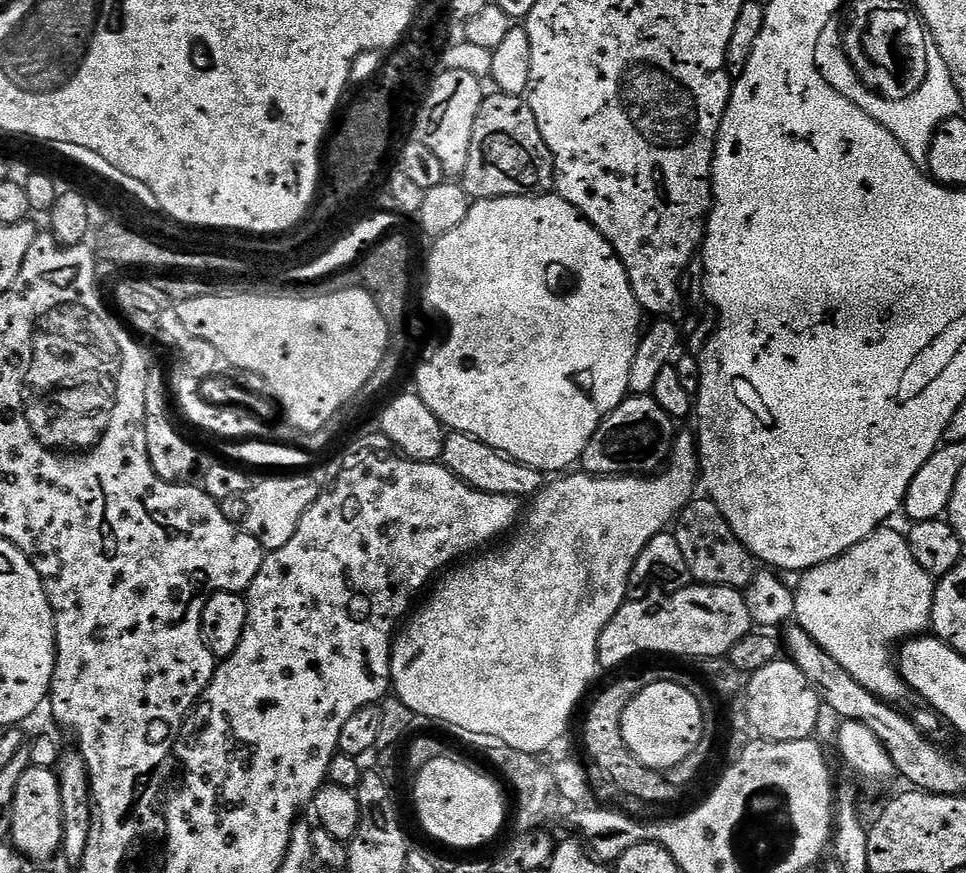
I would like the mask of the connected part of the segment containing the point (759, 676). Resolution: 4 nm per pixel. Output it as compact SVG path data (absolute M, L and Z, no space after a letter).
M778 658L770 666L751 673L747 677L748 689L743 693L746 698L746 714L749 726L761 741L794 742L815 737L816 727L820 724L822 705L820 695L806 682L806 674L794 666L787 658Z

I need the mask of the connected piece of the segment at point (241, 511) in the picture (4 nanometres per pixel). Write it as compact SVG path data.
M309 474L294 478L264 478L253 483L252 488L238 498L237 504L240 505L236 508L237 513L235 512L238 523L246 534L250 534L250 538L254 538L264 547L265 553L286 546L286 542L294 538L294 530L298 530L302 514L310 510L310 506L320 497L322 491L321 485L318 480L316 484L314 477L315 475Z

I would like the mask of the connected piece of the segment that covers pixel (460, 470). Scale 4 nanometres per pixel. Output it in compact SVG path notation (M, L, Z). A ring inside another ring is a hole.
M449 431L445 435L442 463L455 476L465 480L469 486L482 490L486 494L531 498L546 483L545 473L534 470L517 460L512 460L509 456L505 456L504 453L486 446L486 442L461 432Z

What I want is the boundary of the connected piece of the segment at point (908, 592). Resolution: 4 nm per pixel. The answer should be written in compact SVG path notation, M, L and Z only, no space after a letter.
M881 526L868 535L865 540L858 542L850 550L846 550L838 558L822 562L818 566L808 569L800 577L800 584L794 589L794 592L785 586L781 577L770 570L760 570L755 573L751 583L745 588L744 601L746 602L746 610L750 613L750 618L755 627L762 630L774 630L772 628L781 627L784 623L791 621L793 618L795 623L800 625L802 630L806 630L806 634L810 634L810 638L814 638L814 642L818 642L818 646L822 646L822 650L826 650L826 654L830 654L830 658L834 658L834 662L838 662L838 666L842 666L842 670L846 670L846 674L850 674L850 678L854 678L854 682L858 682L862 686L866 686L866 690L870 694L880 697L885 702L898 702L906 693L906 685L904 679L900 677L897 665L894 663L894 652L888 647L899 645L901 642L911 640L923 633L929 627L932 618L932 603L934 602L934 594L936 593L937 581L930 574L926 574L926 570L922 570L922 566L918 566L918 562L914 558L914 554L910 554L910 546L908 545L907 535L903 531L895 532L894 529L888 528L892 526Z

